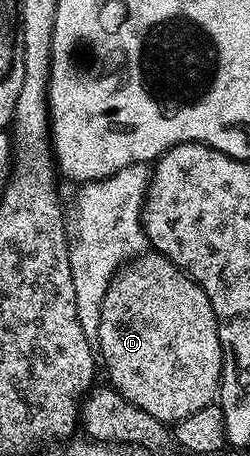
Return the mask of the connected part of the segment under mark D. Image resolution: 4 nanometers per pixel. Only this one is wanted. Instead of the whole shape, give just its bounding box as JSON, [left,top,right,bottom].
[96,251,222,423]

